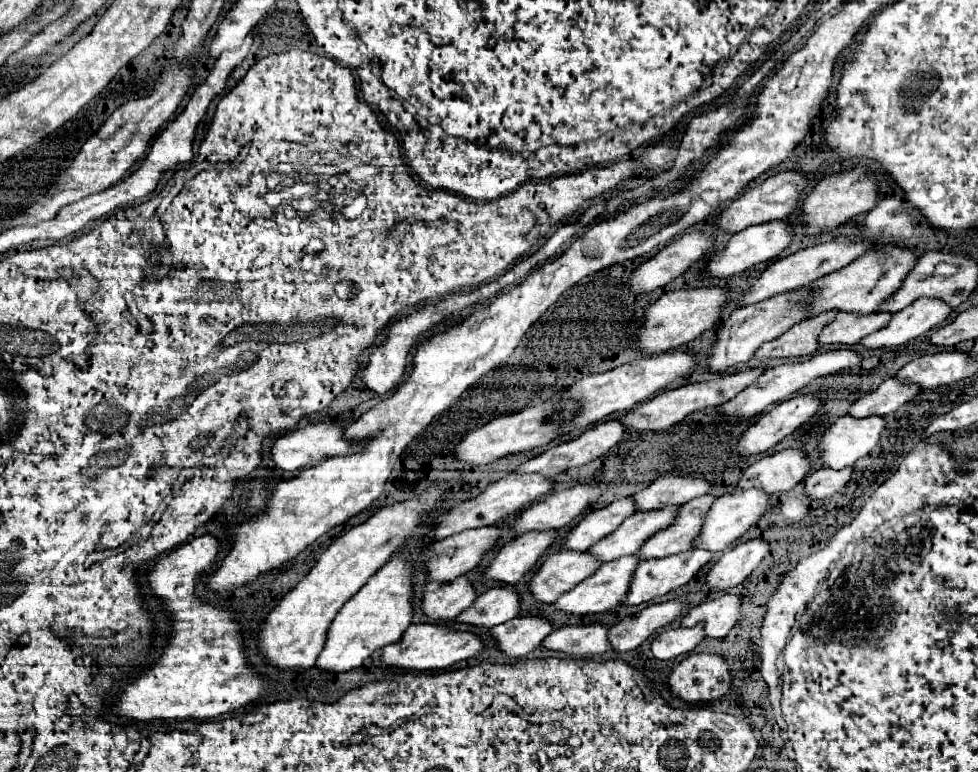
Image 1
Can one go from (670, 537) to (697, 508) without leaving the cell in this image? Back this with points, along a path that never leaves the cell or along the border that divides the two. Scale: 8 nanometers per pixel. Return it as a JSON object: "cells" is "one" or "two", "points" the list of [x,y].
{"cells":"one","points":[[688,527]]}

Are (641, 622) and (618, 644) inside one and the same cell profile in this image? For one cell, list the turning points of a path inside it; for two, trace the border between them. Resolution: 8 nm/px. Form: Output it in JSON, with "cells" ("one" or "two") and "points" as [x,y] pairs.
{"cells":"one","points":[[631,636]]}

